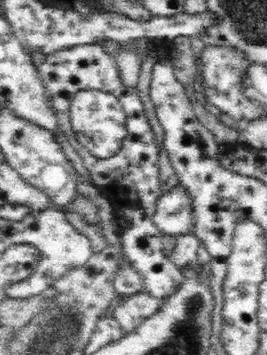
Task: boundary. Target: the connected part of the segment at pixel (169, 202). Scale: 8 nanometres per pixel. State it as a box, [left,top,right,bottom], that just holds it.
[155,186,194,236]

